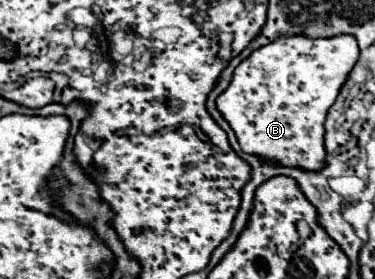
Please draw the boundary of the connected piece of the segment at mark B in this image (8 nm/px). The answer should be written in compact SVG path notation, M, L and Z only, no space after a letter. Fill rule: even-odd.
M341 33L323 39L311 39L307 35L279 35L271 43L255 49L245 61L241 61L235 67L229 87L217 97L215 103L223 119L235 131L239 145L245 153L255 153L261 159L277 161L281 165L317 171L325 161L323 121L327 109L337 99L357 59L359 59L359 45L353 35Z

